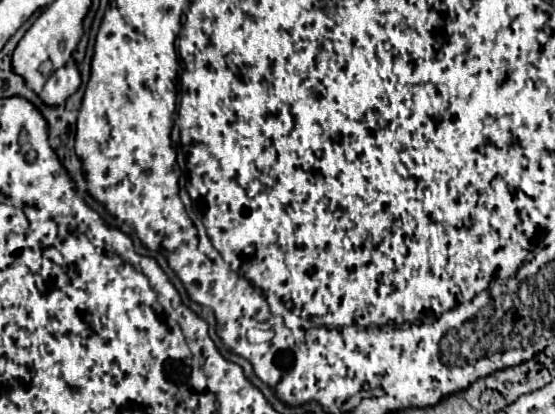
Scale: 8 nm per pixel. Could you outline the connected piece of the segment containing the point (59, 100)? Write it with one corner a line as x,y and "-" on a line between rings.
74,61
66,63
62,69
54,71
52,77
46,81
44,89
40,91
40,99
44,105
58,107
64,105
64,101
76,93
80,87
80,73

